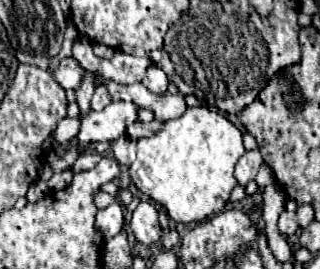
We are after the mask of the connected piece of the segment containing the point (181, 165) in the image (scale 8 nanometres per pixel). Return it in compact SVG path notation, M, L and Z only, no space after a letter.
M204 106L188 108L180 118L168 120L162 132L138 140L138 156L130 164L136 188L162 204L168 216L182 224L204 222L224 210L230 192L238 184L234 164L246 152L242 132L222 114Z

